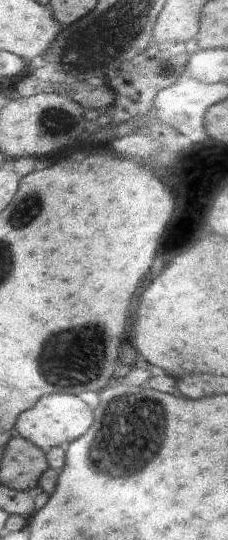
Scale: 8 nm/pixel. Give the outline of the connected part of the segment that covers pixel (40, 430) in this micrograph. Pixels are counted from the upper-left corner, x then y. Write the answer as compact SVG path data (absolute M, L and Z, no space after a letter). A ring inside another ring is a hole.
M45 395L37 401L37 405L21 413L21 417L17 419L19 435L41 447L45 453L53 447L59 447L61 443L67 445L77 437L85 435L91 425L93 425L93 413L89 405L75 395Z

